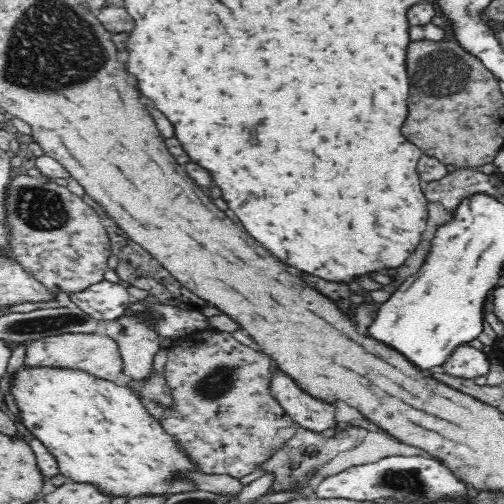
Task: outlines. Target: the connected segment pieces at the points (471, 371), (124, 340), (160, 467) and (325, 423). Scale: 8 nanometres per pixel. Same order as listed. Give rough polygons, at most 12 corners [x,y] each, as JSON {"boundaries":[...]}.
{"boundaries":[[[458,346],[442,364],[446,374],[474,380],[490,360],[472,346]],[[142,314],[108,322],[130,382],[148,380],[162,340]],[[22,368],[14,404],[60,474],[106,496],[198,490],[130,388]],[[276,370],[270,394],[312,432],[336,428],[336,406],[302,392]]]}

